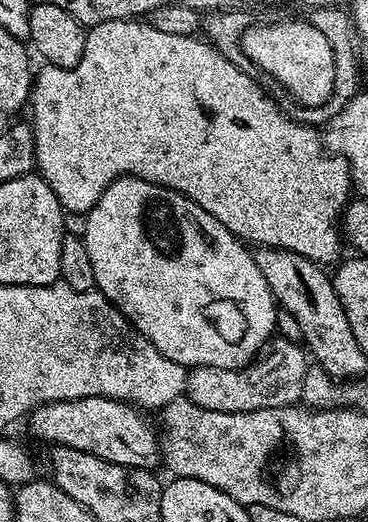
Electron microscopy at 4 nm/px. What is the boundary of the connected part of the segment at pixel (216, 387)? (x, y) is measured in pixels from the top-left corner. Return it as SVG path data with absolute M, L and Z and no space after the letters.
M274 336L265 343L261 353L248 366L240 366L237 370L210 366L190 369L185 380L185 394L195 404L199 404L199 408L207 408L211 412L255 412L263 408L295 406L302 401L303 384L310 365L310 355L300 341Z

